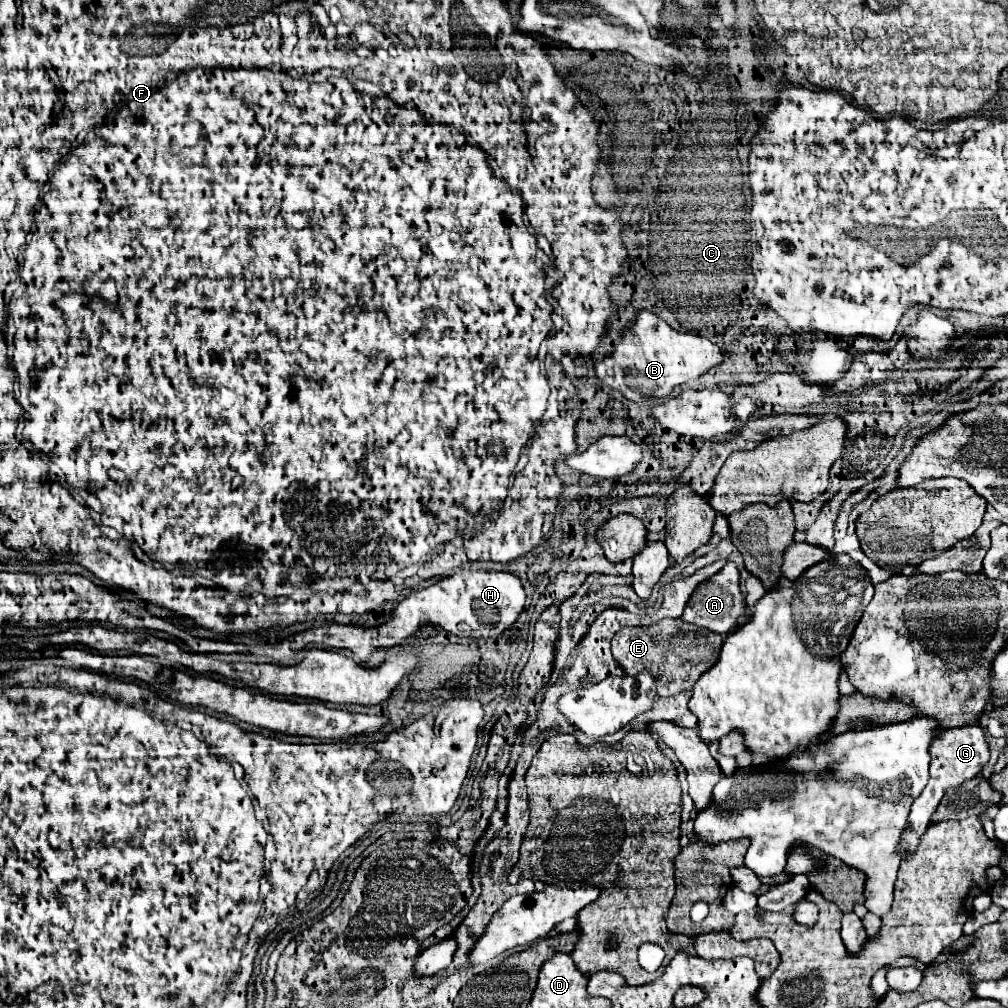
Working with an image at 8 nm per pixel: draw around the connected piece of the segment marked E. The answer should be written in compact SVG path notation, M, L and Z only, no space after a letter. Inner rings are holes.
M664 618L648 627L624 627L616 637L612 637L612 655L626 673L636 675L640 671L650 671L656 679L666 681L666 693L658 695L676 695L680 691L692 689L698 677L716 663L722 647L722 635L713 631L684 623L682 619Z

